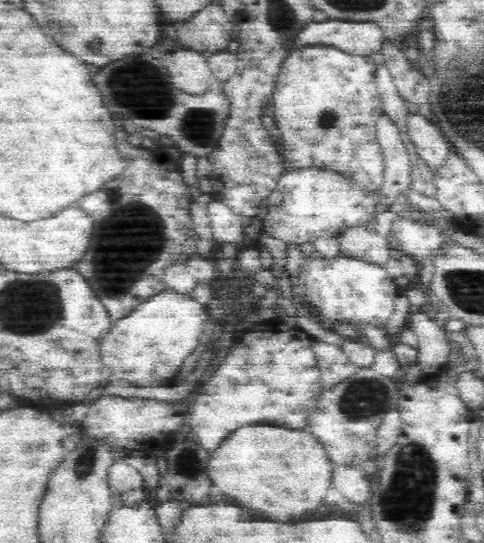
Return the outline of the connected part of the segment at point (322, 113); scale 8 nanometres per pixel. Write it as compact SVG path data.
M309 45L287 52L277 68L269 100L273 100L275 146L287 168L333 168L354 172L367 188L380 188L384 180L384 158L376 139L375 120L384 112L376 72L379 60L346 53L336 46Z

